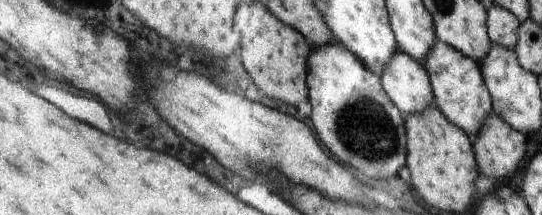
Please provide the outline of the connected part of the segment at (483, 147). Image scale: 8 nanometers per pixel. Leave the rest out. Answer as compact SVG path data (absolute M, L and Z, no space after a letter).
M491 111L472 137L479 172L496 183L508 183L525 154L525 135Z

